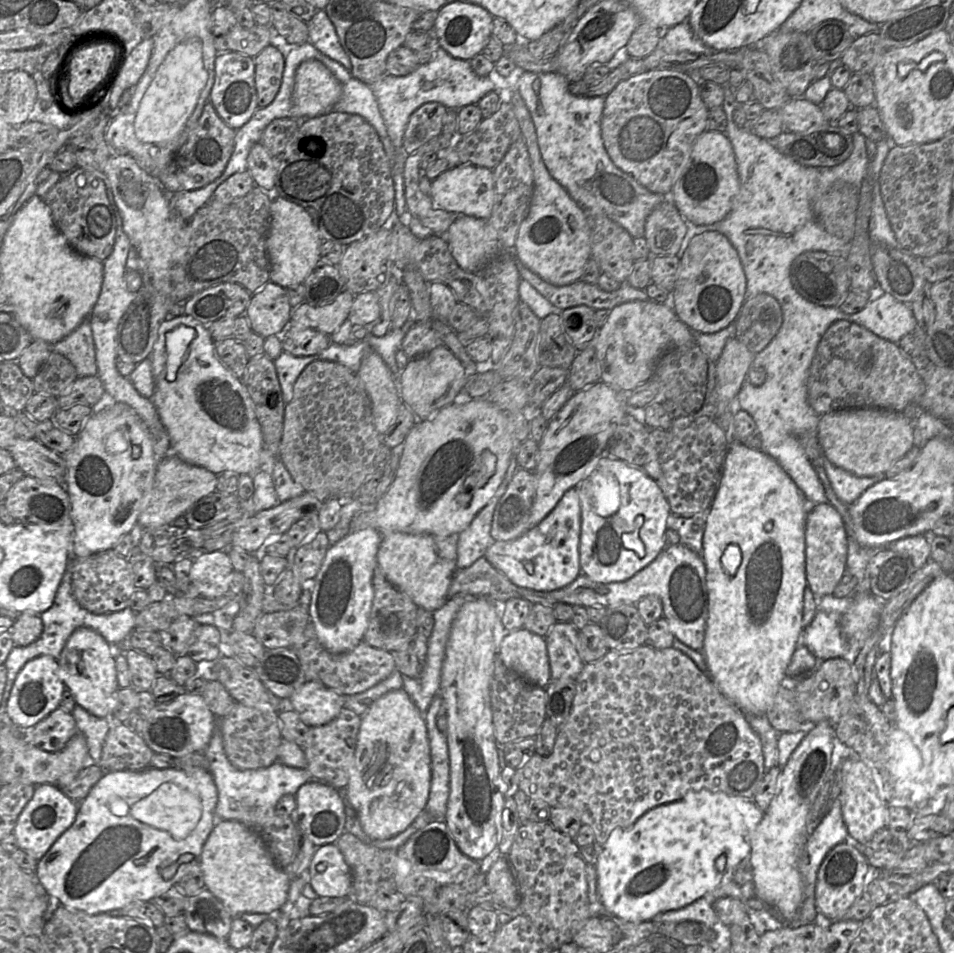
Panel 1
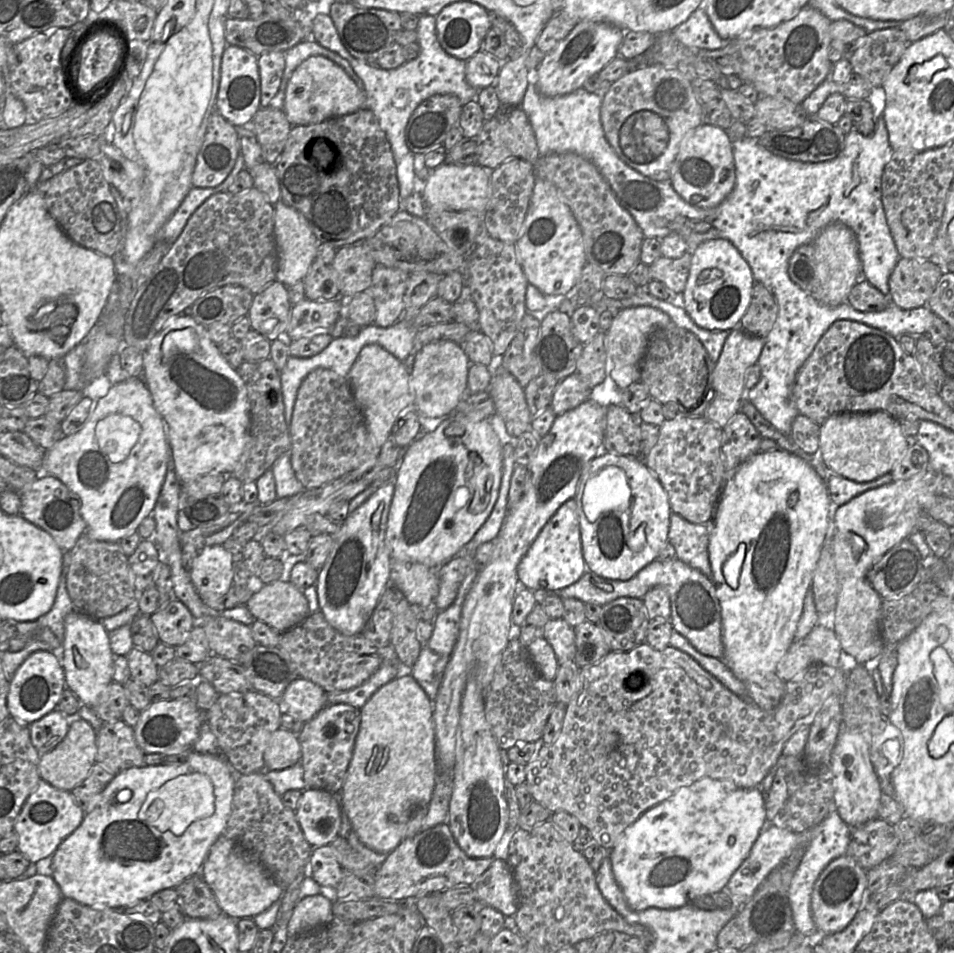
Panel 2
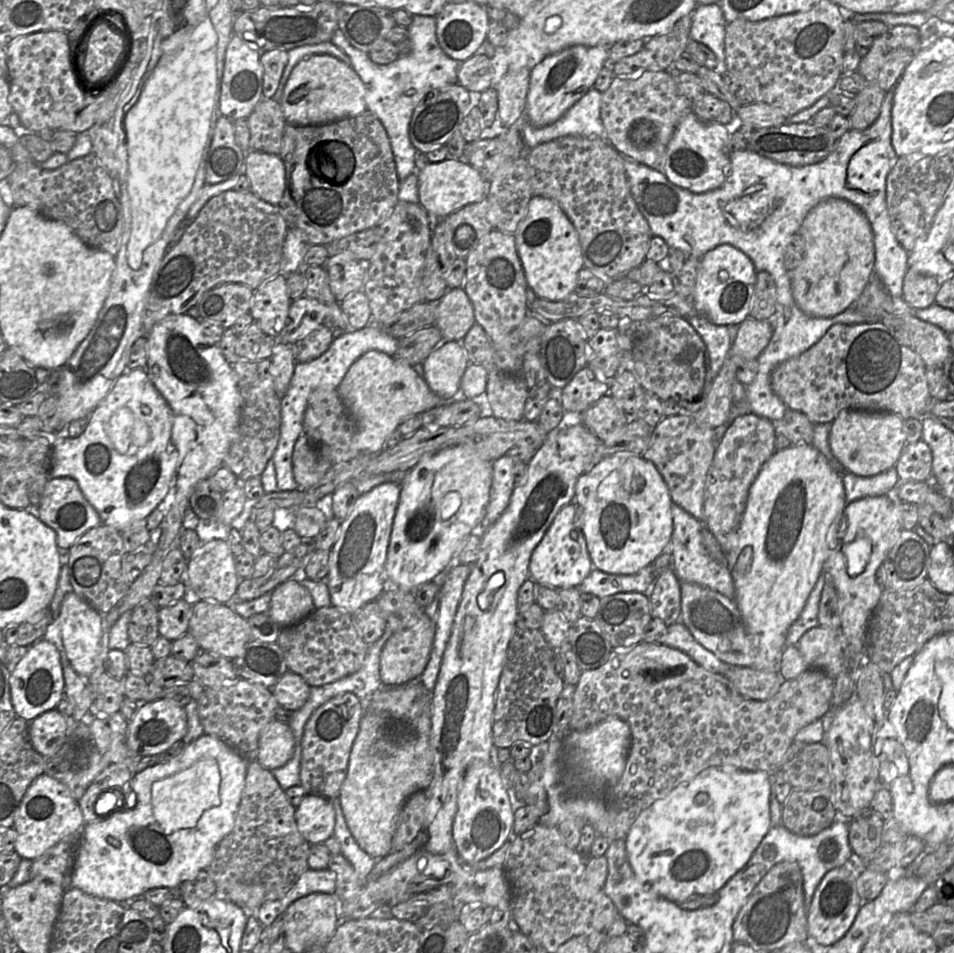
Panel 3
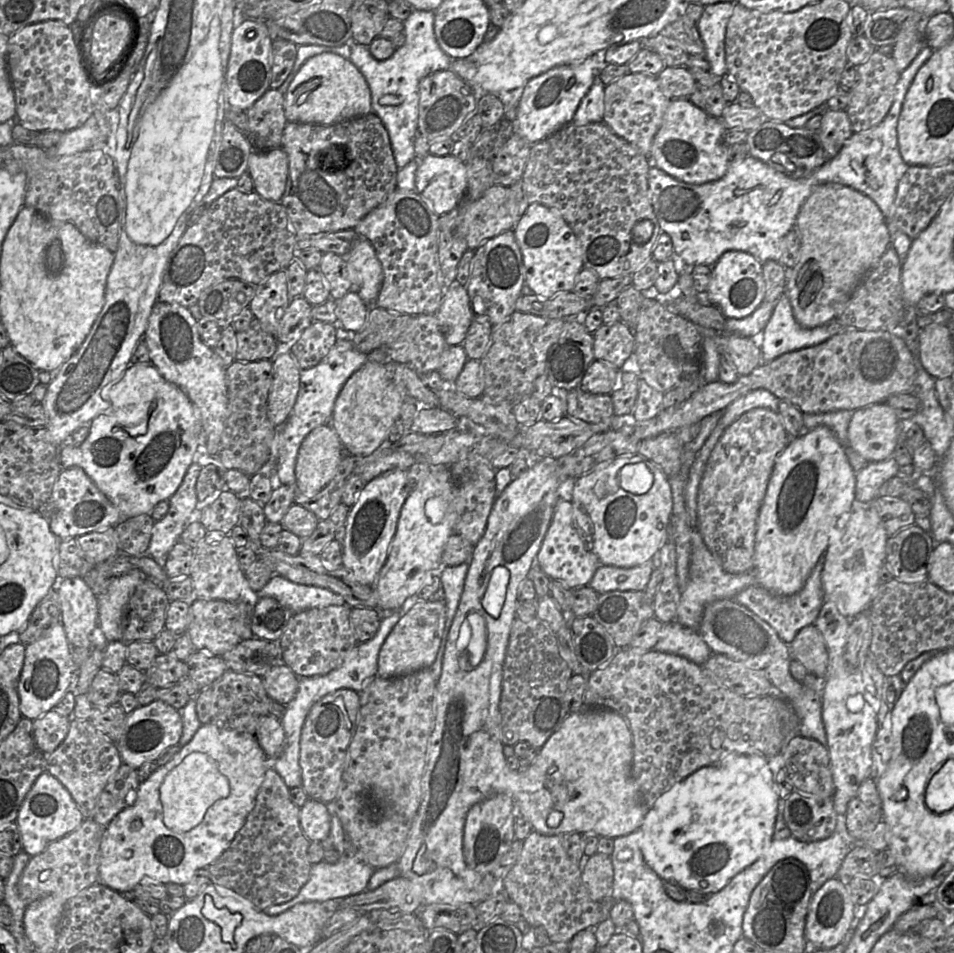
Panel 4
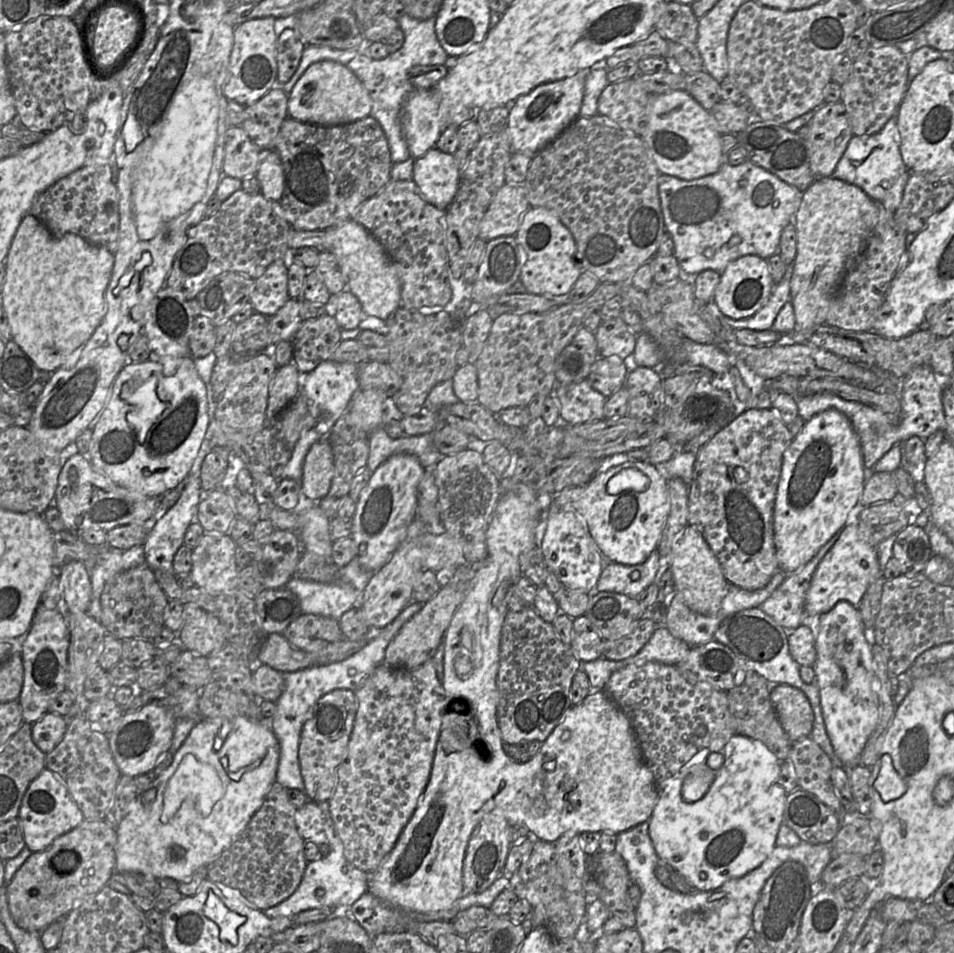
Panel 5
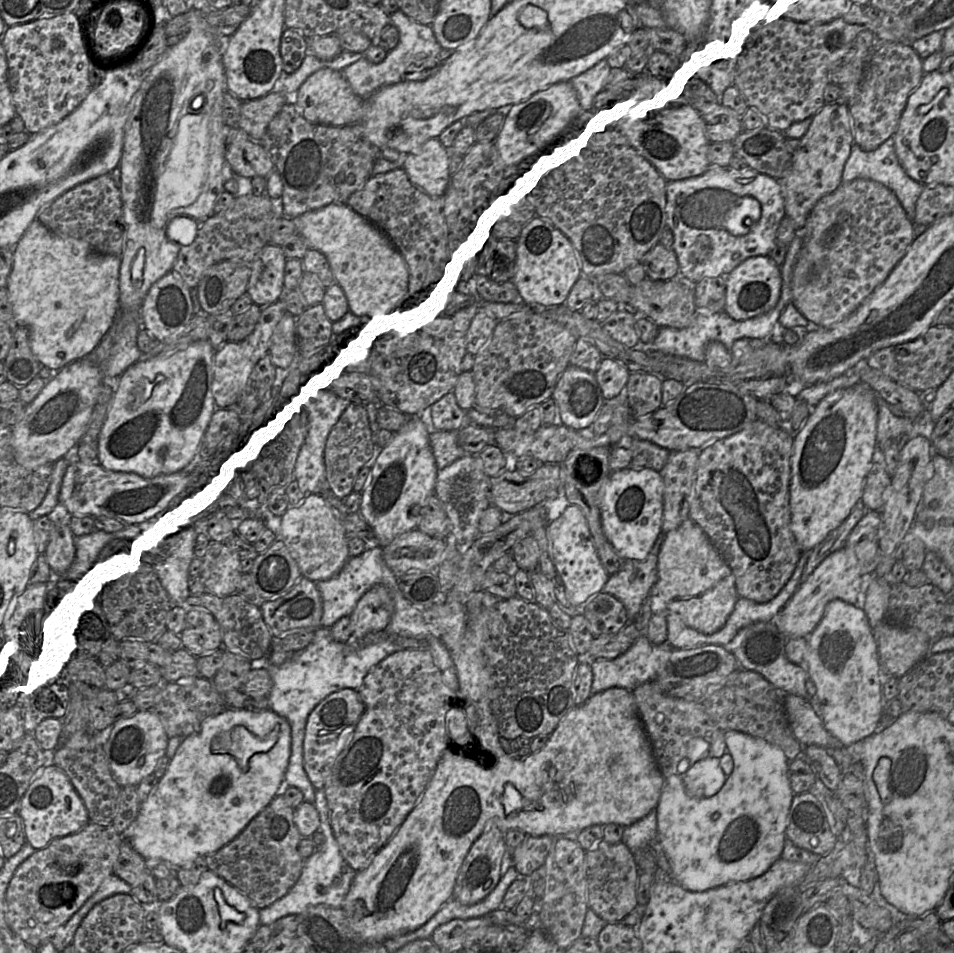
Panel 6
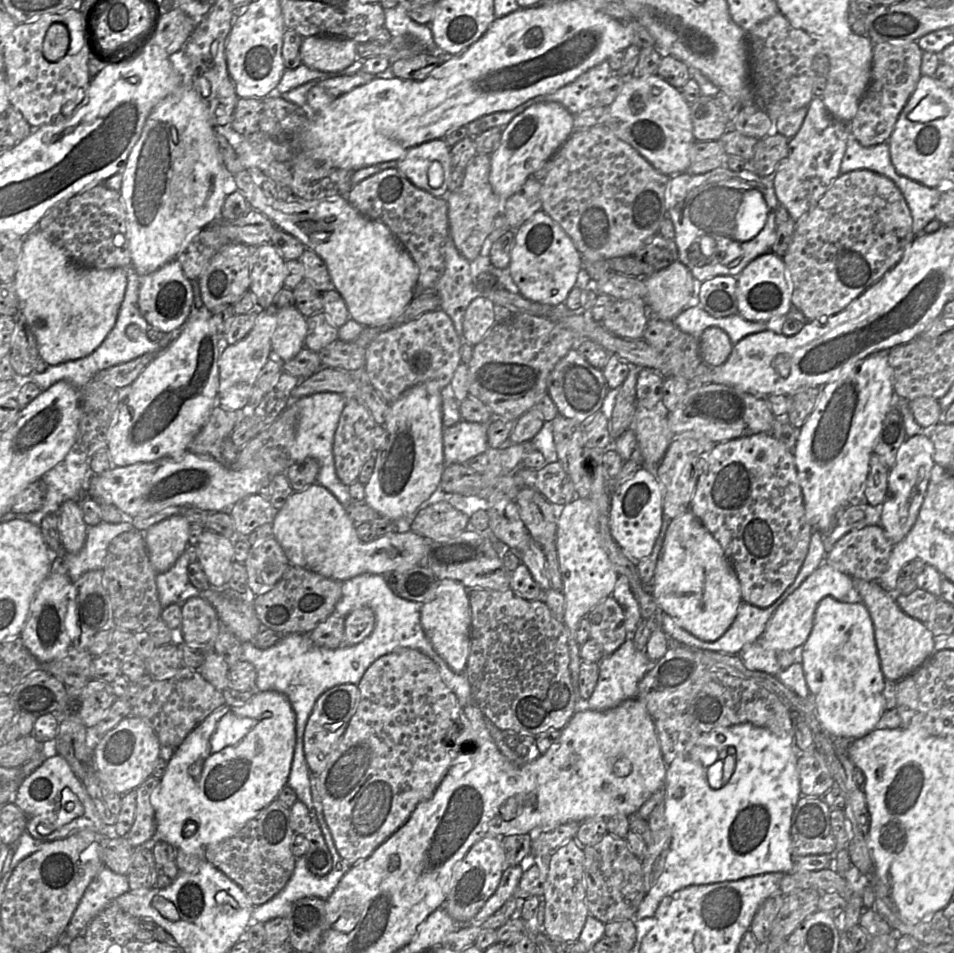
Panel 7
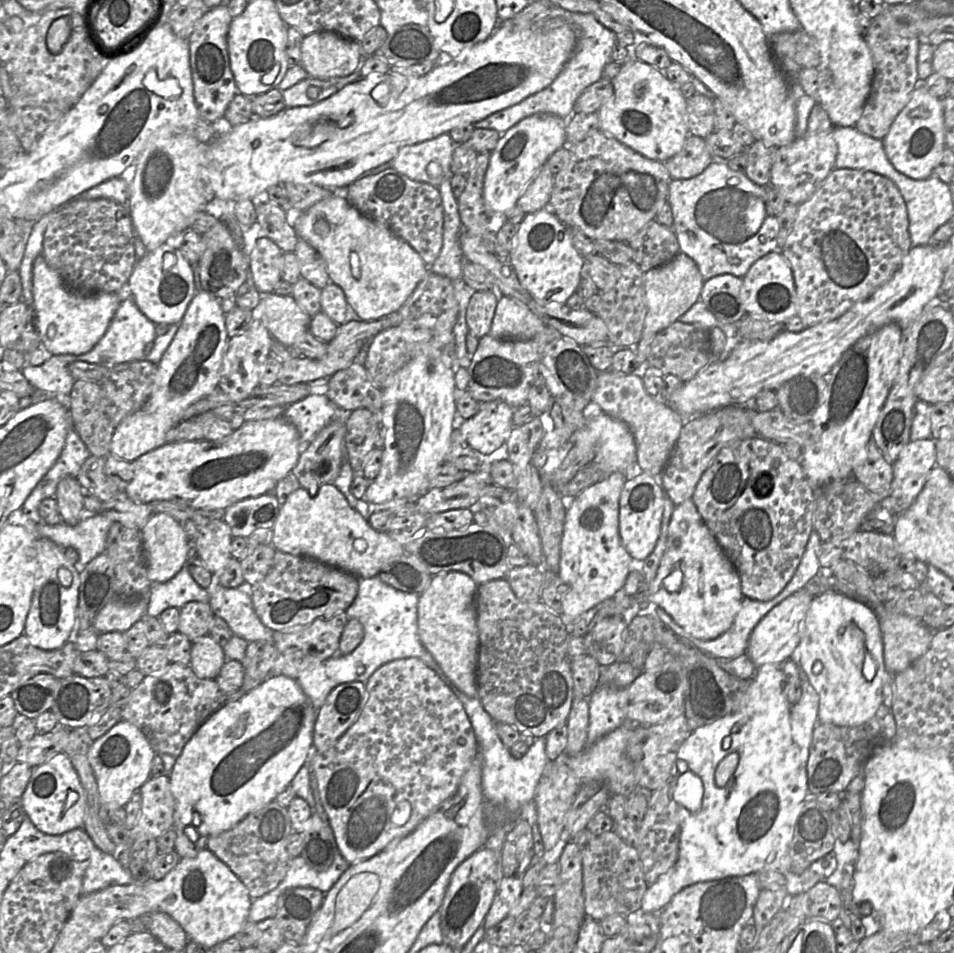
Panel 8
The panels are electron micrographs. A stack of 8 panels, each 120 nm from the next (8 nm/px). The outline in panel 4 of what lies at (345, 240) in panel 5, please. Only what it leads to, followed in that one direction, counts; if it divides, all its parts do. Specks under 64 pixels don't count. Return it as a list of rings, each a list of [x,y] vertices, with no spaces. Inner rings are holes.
[[[365,238],[355,240],[350,251],[341,255],[348,265],[353,289],[370,307],[375,305],[383,281],[383,271],[372,244]]]

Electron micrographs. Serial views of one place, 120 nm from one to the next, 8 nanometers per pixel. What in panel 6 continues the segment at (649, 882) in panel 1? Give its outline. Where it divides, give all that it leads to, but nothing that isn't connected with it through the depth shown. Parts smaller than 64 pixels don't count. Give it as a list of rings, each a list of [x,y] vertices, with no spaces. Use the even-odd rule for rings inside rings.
[[[724,731],[728,753],[733,759],[733,771],[722,788],[708,798],[687,795],[681,774],[665,778],[656,807],[657,837],[669,860],[676,883],[692,892],[702,892],[728,882],[751,880],[764,874],[781,858],[788,814],[794,793],[790,786],[790,761],[781,748],[739,731]]]

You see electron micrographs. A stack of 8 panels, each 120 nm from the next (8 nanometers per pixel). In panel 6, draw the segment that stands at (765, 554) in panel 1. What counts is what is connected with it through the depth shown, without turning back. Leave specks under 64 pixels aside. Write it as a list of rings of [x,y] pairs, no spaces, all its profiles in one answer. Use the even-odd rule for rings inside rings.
[[[865,383],[825,396],[797,432],[791,455],[790,528],[801,552],[814,549],[860,503],[867,476],[878,457],[878,409],[875,392]]]

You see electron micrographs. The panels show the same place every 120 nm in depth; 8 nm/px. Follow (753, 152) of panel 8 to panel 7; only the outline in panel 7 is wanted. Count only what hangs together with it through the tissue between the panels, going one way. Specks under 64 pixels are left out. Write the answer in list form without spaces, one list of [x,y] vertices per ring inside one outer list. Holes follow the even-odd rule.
[[[771,132],[758,141],[751,161],[751,170],[761,177],[772,177],[778,165],[788,154],[789,139]]]

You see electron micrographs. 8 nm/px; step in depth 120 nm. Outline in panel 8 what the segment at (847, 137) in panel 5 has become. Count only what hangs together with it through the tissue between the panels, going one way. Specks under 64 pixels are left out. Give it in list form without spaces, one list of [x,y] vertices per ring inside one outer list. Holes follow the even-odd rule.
[[[817,102],[811,110],[805,134],[777,149],[771,168],[771,185],[787,203],[800,205],[807,201],[835,169],[838,148],[834,128],[828,114]]]

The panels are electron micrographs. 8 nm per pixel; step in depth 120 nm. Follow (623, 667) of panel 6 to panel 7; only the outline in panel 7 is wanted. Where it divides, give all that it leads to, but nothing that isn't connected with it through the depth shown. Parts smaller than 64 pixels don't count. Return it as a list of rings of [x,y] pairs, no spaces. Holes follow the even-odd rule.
[[[627,633],[625,642],[614,653],[605,656],[599,662],[599,677],[594,691],[587,701],[588,709],[605,711],[618,706],[627,699],[637,698],[639,682],[654,667],[655,662],[647,657],[645,651],[635,647],[633,635]]]

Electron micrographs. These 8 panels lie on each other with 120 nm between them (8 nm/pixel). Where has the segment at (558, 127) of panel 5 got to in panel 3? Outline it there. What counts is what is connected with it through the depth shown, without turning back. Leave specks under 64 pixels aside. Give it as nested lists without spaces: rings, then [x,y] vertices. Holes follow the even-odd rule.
[[[572,45],[546,56],[530,70],[526,98],[526,114],[534,127],[544,127],[556,122],[589,89],[604,67],[609,46]]]

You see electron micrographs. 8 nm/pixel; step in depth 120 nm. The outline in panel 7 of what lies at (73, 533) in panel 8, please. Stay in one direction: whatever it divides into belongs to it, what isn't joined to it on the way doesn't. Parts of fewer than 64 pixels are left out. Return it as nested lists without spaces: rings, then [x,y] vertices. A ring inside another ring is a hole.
[[[101,521],[96,526],[88,526],[83,548],[77,553],[64,552],[69,579],[74,583],[88,571],[103,570],[111,541],[119,534],[133,529],[131,521],[117,524]]]

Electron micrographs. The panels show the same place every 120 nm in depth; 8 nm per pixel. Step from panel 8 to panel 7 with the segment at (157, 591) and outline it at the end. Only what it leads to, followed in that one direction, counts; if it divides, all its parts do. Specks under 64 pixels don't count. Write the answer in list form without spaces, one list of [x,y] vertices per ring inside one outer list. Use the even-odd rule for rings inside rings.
[[[186,550],[166,572],[157,573],[156,585],[161,607],[171,604],[183,605],[189,598],[200,596],[188,578],[189,556]]]

